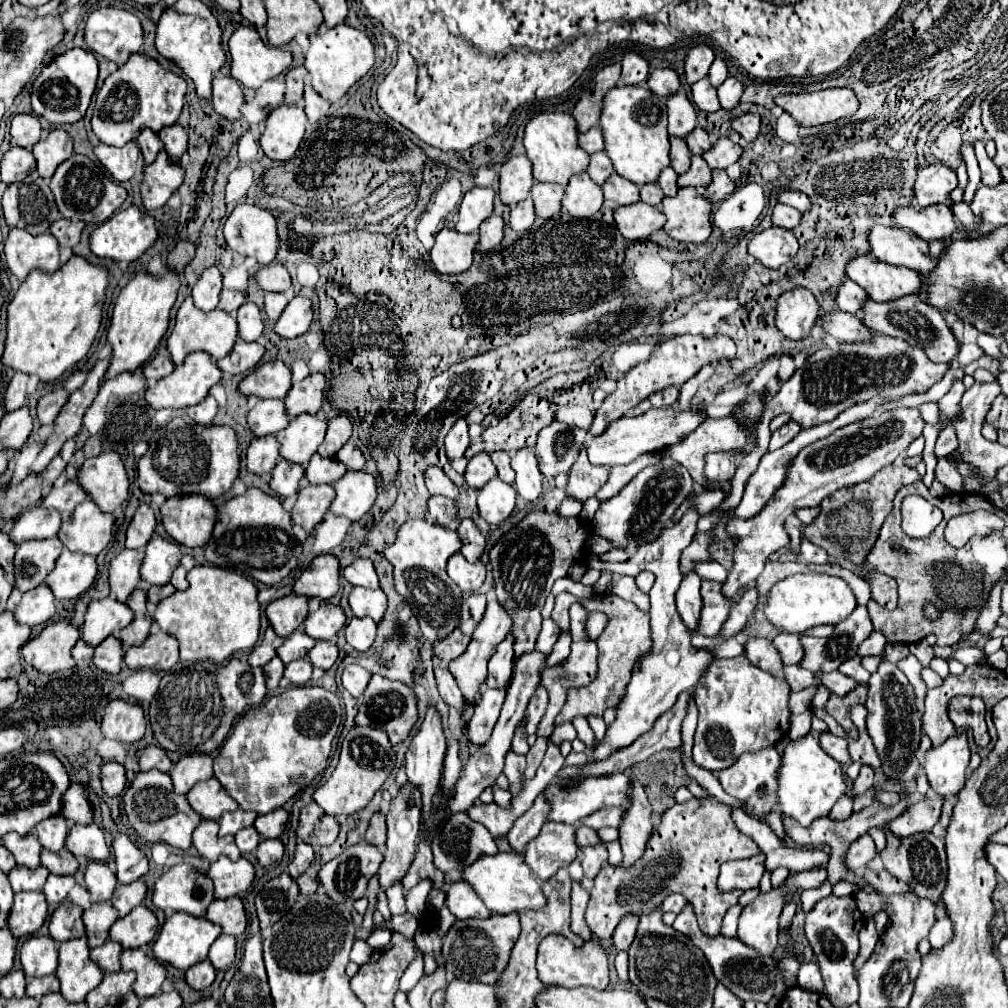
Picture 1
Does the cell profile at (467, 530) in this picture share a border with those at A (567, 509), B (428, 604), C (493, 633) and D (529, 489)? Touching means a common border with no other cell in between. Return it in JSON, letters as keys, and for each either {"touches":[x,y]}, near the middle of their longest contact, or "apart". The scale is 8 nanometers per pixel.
{"A":"apart","B":{"touches":[459,538]},"C":"apart","D":"apart"}

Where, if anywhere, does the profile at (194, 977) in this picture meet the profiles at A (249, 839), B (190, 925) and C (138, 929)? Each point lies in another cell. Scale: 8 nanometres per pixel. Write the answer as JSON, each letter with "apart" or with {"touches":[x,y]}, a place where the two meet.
{"A":"apart","B":{"touches":[194,964]},"C":"apart"}

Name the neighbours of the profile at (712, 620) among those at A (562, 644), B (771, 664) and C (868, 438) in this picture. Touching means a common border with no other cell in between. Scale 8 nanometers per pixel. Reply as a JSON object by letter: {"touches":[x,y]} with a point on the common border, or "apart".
{"A":"apart","B":"apart","C":{"touches":[722,595]}}

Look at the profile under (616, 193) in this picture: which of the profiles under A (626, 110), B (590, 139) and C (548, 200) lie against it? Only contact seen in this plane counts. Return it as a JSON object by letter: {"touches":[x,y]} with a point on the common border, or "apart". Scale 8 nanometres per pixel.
{"A":{"touches":[627,179]},"B":"apart","C":"apart"}

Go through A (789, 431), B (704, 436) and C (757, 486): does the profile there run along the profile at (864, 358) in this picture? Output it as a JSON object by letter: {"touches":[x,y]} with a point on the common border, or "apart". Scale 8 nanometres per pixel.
{"A":{"touches":[797,422]},"B":{"touches":[753,444]},"C":{"touches":[844,410]}}

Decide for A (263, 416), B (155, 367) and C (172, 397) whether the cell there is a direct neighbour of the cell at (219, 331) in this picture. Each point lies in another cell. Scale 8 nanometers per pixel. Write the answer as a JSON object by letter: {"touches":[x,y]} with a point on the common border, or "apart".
{"A":"apart","B":{"touches":[170,358]},"C":{"touches":[196,351]}}

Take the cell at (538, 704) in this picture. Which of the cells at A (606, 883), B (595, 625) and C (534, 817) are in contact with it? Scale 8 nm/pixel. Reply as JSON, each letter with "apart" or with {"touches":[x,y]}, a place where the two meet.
{"A":"apart","B":"apart","C":"apart"}

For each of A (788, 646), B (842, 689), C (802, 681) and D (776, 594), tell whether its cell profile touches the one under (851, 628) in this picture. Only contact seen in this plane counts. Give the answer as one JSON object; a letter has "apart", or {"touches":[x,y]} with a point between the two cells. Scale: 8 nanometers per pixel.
{"A":{"touches":[802,649]},"B":{"touches":[828,671]},"C":{"touches":[807,668]},"D":{"touches":[847,616]}}

